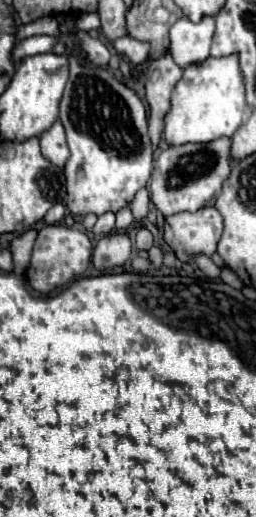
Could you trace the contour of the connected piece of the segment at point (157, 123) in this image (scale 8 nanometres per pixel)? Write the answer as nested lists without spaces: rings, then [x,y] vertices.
[[[163,53],[161,57],[153,59],[147,71],[147,81],[145,81],[145,95],[149,103],[149,137],[153,143],[153,149],[157,149],[163,125],[165,125],[165,115],[169,113],[171,107],[171,91],[181,79],[183,69],[177,67],[173,61],[171,53]]]

